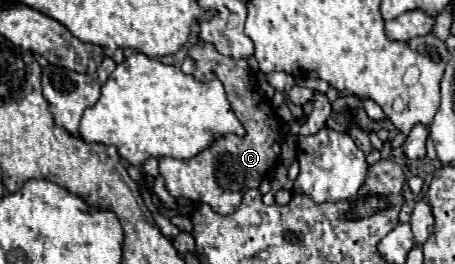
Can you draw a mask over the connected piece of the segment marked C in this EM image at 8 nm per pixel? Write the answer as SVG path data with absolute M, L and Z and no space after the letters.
M194 43L188 49L188 57L194 59L196 71L194 79L200 83L208 83L218 79L228 95L230 105L234 105L234 113L246 129L246 135L238 137L234 133L220 135L192 159L180 161L174 157L160 157L160 175L166 179L166 189L172 197L186 197L196 203L210 205L220 215L234 213L242 197L248 189L258 189L262 179L268 175L280 159L280 147L284 141L284 133L280 129L282 121L278 119L270 99L258 87L258 79L254 71L248 67L246 59L234 59L230 55L218 53L212 43Z

